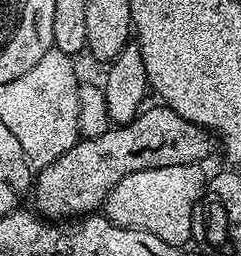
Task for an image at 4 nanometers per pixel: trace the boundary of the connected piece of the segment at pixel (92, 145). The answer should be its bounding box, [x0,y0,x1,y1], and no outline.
[34,105,214,221]

